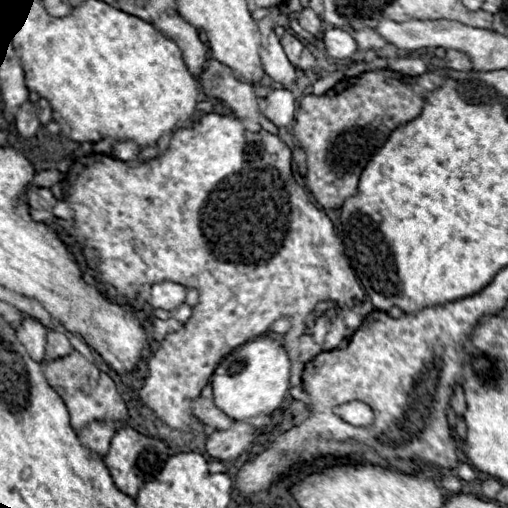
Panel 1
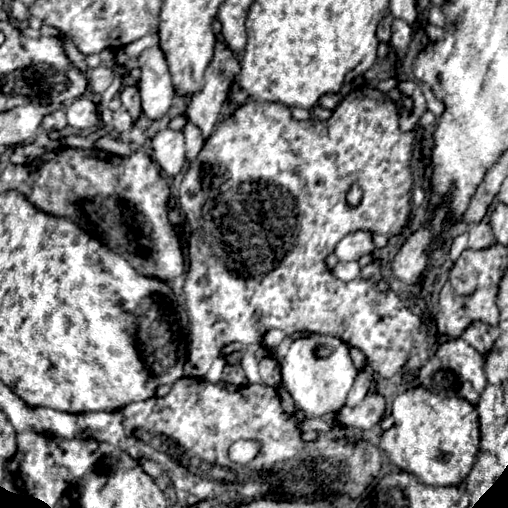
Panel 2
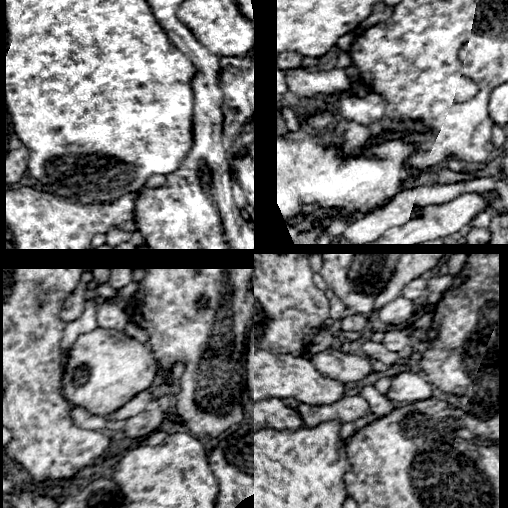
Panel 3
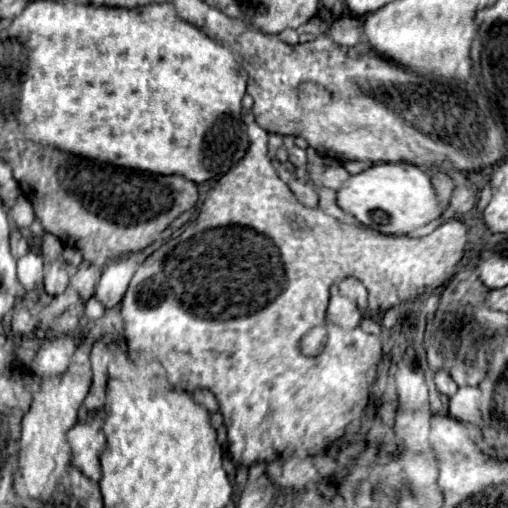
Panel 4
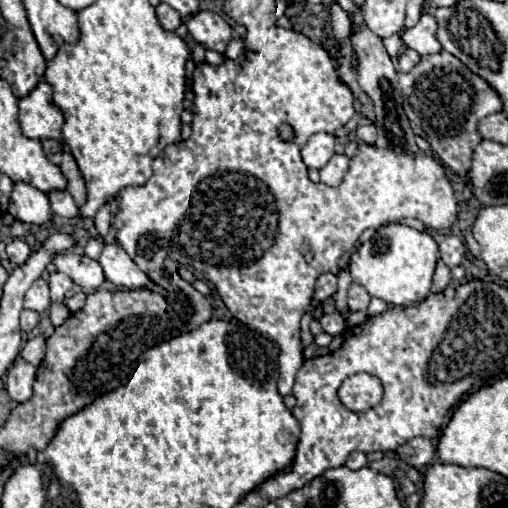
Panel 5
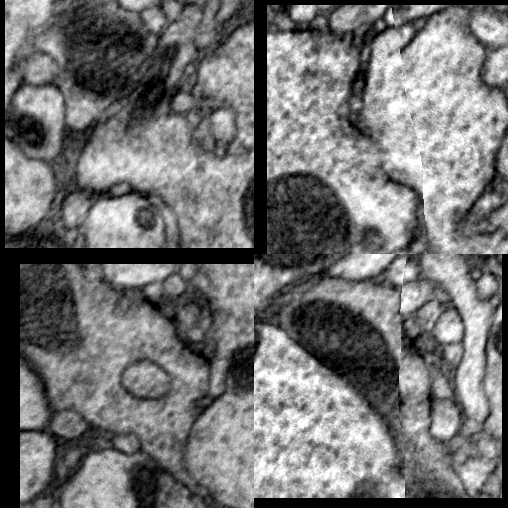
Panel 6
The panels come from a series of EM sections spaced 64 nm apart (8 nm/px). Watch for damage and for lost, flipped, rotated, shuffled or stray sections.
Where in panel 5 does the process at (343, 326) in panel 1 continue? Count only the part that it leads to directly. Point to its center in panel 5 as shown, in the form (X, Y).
(334, 323)

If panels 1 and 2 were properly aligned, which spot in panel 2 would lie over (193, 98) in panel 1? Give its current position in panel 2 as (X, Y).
(251, 81)

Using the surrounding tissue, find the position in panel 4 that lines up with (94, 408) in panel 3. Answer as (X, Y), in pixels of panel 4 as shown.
(419, 218)

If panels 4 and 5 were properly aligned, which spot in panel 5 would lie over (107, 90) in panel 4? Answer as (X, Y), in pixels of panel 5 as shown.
(150, 428)

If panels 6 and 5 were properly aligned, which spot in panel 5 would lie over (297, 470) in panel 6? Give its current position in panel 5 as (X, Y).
(152, 468)

